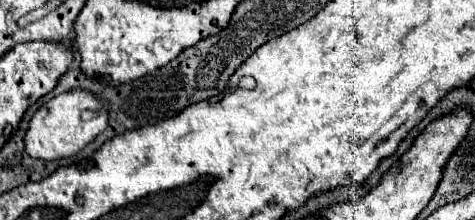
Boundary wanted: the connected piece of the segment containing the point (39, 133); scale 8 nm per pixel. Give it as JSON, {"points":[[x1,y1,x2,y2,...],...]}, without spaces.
{"points":[[70,90,46,102,30,118,28,132,24,134,24,150,28,152,28,156,46,162,70,158,76,152,80,152,86,144,90,144,106,126,108,126,108,104,90,92]]}

